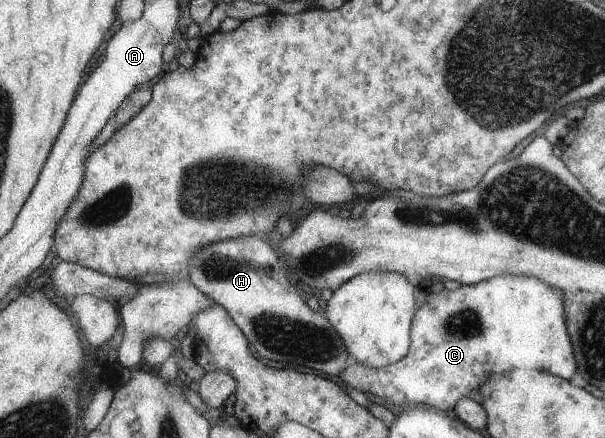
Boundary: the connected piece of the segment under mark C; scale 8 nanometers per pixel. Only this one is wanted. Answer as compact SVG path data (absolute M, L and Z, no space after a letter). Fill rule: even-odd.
M523 275L496 276L477 284L461 284L455 291L426 291L422 294L418 314L414 315L410 351L405 358L375 369L349 362L338 376L362 393L373 394L393 404L420 402L439 410L452 410L460 398L469 398L471 391L476 391L486 379L487 369L490 370L494 365L508 369L545 371L568 381L578 367L575 367L574 349L567 331L563 299L564 292L561 289Z

